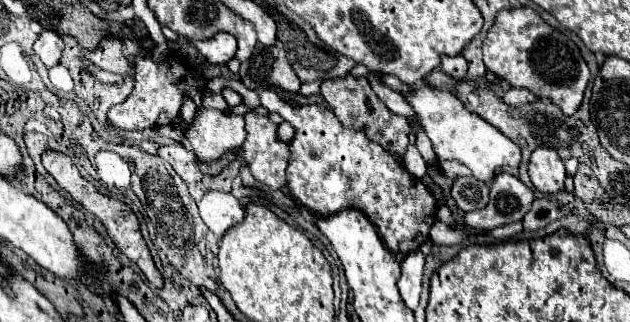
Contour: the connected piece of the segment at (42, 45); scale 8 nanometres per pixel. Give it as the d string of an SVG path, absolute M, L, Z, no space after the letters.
M44 30L34 42L34 54L46 64L46 68L52 68L60 62L62 50L64 50L62 36L52 30Z

